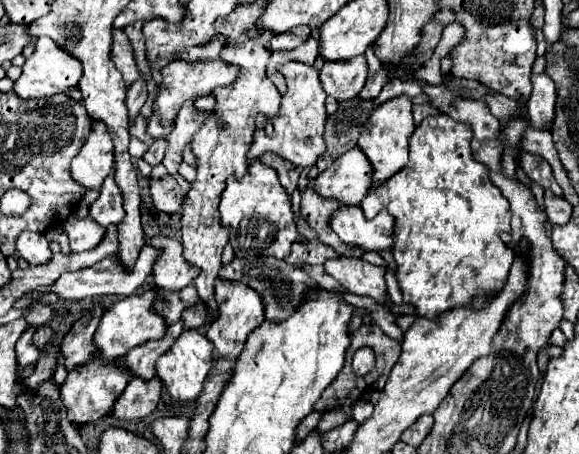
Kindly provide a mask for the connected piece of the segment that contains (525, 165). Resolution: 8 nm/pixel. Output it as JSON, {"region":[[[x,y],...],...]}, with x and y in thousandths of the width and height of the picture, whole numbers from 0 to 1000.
{"region":[[[903,335],[900,348],[896,348],[896,357],[900,357],[900,374],[903,374],[921,401],[927,401],[938,419],[952,419],[959,432],[972,436],[972,419],[969,419],[969,410],[959,401],[955,374],[952,374],[952,366],[948,366],[948,357],[945,357],[941,348],[924,344],[924,339],[914,339],[914,335]]]}

